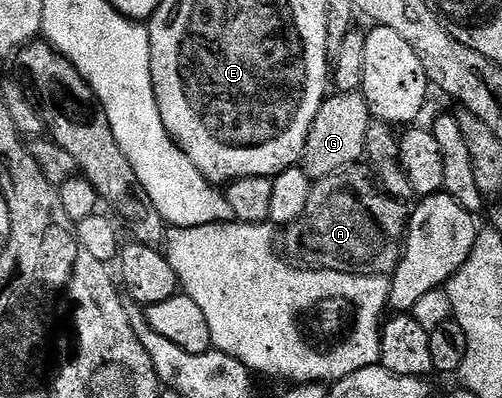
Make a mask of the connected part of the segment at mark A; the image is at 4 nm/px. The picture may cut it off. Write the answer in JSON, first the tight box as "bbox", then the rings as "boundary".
{"bbox":[283,163,409,276],"boundary":[[[359,163],[351,164],[313,183],[310,200],[306,202],[306,210],[302,210],[299,221],[283,229],[284,244],[289,252],[287,255],[300,256],[304,252],[308,259],[305,261],[311,262],[315,267],[338,270],[351,276],[388,276],[396,271],[396,266],[400,263],[409,215],[409,209],[401,201],[388,195],[376,183],[367,167]]]}

